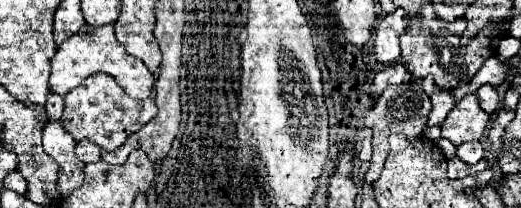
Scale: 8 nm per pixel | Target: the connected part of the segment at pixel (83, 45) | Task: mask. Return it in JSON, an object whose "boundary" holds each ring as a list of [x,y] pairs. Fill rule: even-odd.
{"boundary":[[[84,25],[78,33],[68,37],[66,43],[62,43],[52,59],[52,75],[50,75],[50,87],[52,91],[64,95],[70,89],[78,87],[80,81],[84,81],[92,73],[108,73],[112,75],[118,85],[134,99],[146,99],[152,95],[154,87],[154,75],[142,65],[142,61],[126,55],[122,45],[116,41],[114,25],[102,25],[102,27],[90,27]]]}

